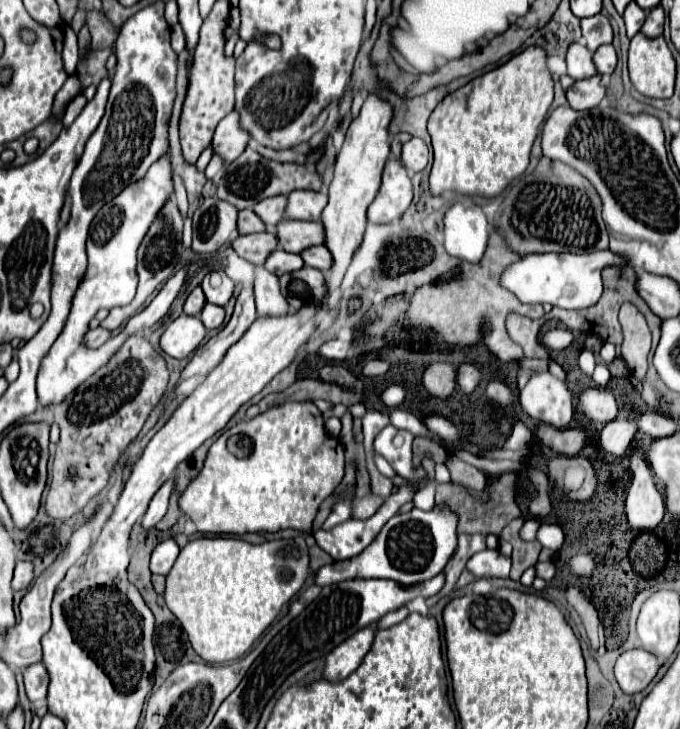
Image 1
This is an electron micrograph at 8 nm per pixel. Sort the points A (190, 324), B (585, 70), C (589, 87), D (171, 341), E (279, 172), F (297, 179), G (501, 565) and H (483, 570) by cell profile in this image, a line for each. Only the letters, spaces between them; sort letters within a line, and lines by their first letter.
A D
B
C
E F
G H

